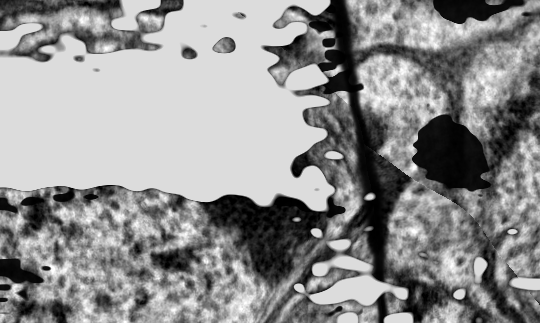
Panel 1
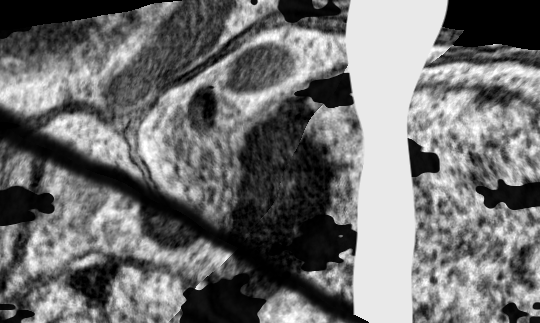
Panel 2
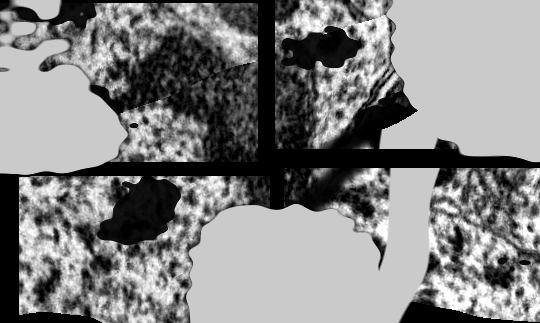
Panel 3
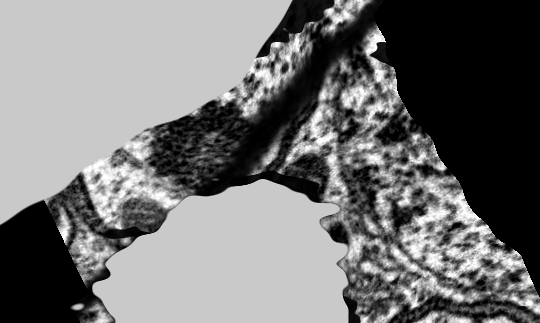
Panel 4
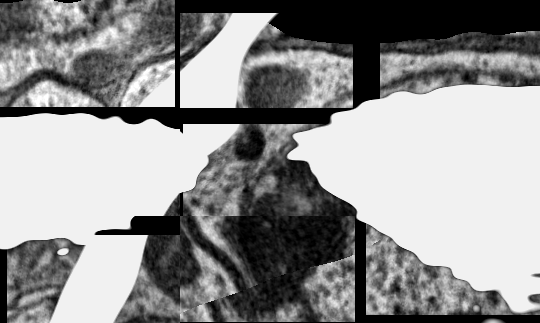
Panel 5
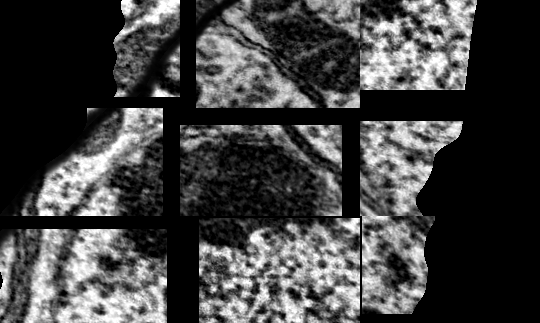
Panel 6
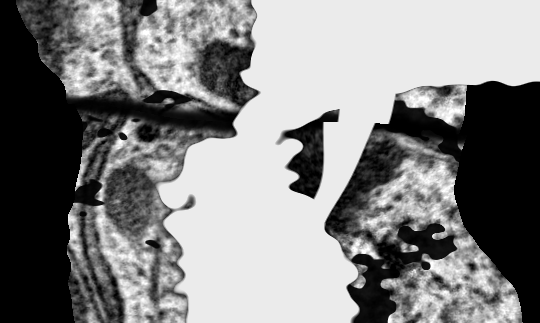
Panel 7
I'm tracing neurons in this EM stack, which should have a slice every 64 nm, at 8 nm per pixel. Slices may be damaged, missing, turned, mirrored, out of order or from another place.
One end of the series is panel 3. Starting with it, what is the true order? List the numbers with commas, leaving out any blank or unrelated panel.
3, 4, 5, 6, 2, 1, 7

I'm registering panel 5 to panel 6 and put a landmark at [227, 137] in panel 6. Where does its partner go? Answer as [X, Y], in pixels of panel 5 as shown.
[246, 215]

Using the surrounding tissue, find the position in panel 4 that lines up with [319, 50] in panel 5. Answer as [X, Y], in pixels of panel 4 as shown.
[90, 201]

